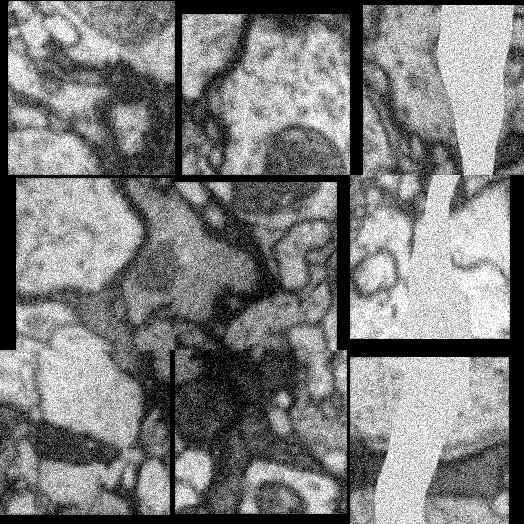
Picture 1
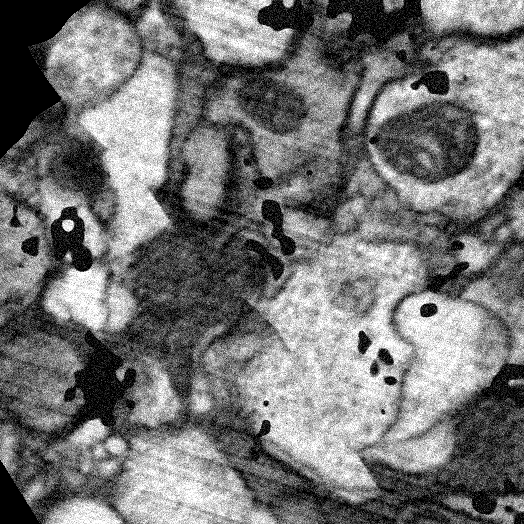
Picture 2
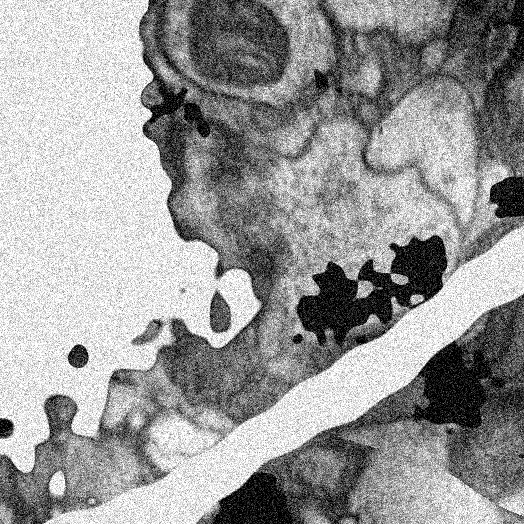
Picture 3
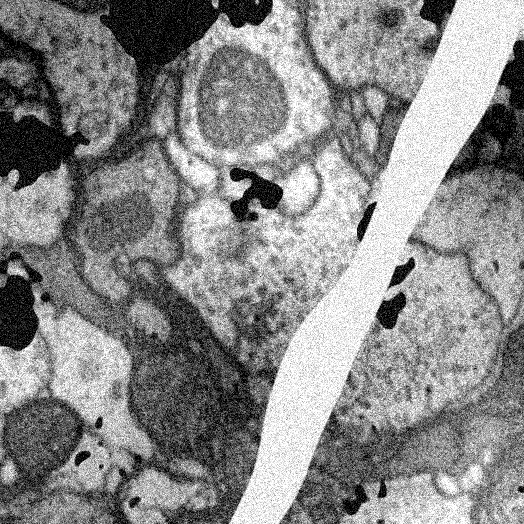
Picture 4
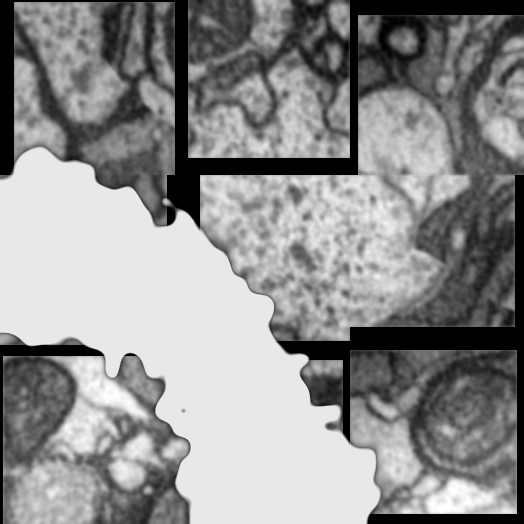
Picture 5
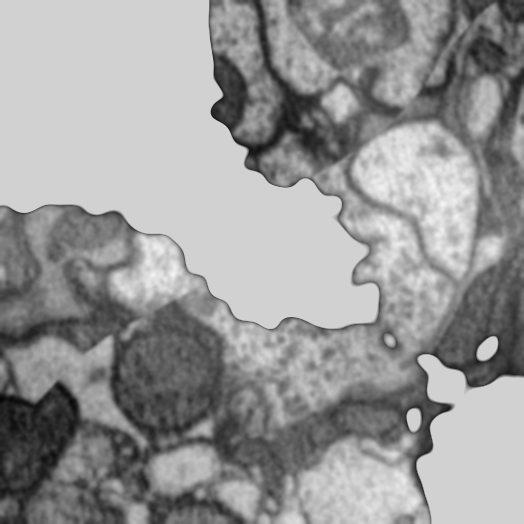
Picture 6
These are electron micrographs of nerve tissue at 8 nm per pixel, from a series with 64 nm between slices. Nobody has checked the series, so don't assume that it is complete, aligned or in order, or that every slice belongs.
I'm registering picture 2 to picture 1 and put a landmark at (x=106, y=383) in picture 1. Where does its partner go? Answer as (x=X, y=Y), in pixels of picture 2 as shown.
(x=146, y=150)

